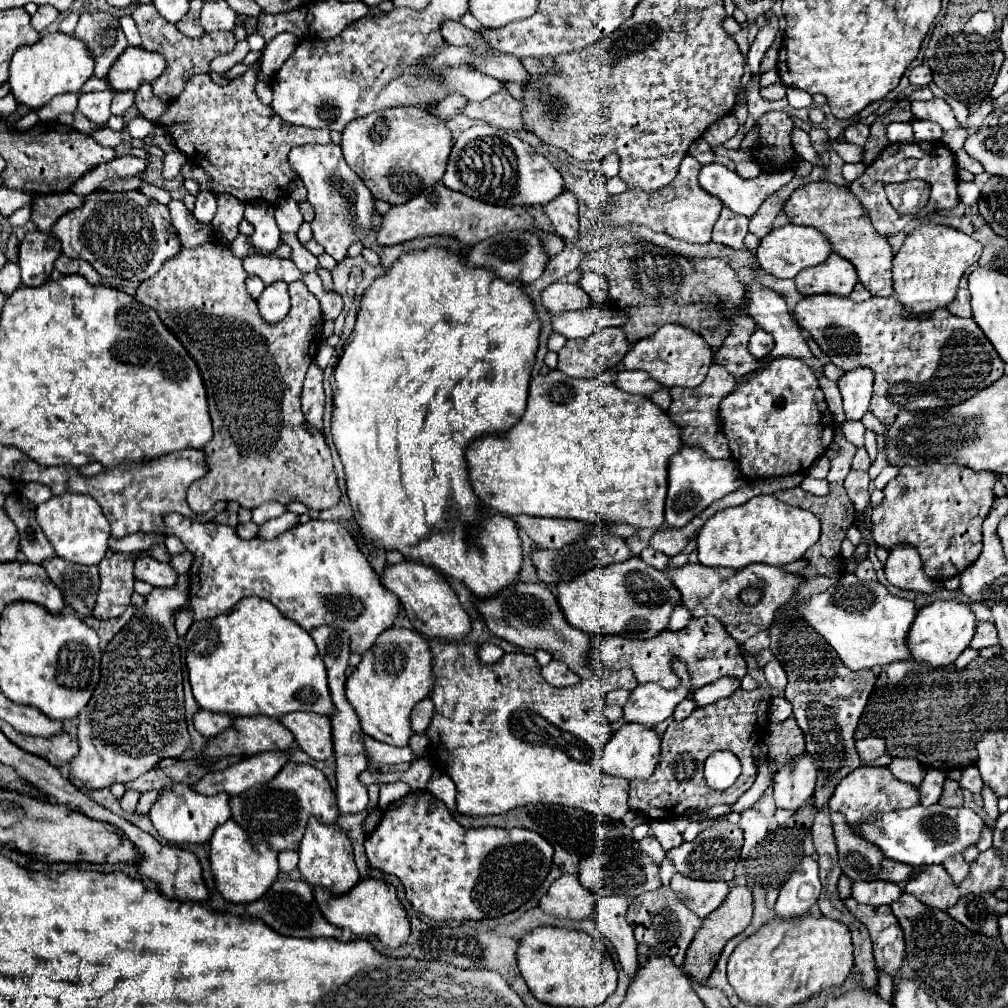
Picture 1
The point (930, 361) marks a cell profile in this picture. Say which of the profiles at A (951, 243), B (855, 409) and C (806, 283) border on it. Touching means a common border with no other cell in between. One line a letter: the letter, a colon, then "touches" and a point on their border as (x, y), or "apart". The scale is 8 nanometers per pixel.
A: touches (912, 312)
B: touches (872, 381)
C: touches (827, 293)

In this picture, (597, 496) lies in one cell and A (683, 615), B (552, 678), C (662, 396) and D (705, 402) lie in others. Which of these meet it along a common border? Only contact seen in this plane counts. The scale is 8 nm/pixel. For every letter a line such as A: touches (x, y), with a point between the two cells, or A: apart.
A: apart
B: apart
C: touches (657, 404)
D: touches (675, 425)

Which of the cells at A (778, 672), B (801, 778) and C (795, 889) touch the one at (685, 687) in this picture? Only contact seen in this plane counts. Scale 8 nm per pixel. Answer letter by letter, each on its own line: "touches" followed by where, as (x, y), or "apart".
A: apart
B: apart
C: apart

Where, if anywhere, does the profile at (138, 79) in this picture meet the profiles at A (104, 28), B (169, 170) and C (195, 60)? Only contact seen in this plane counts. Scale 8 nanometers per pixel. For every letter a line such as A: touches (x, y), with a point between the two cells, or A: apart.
A: touches (115, 60)
B: apart
C: touches (159, 55)

